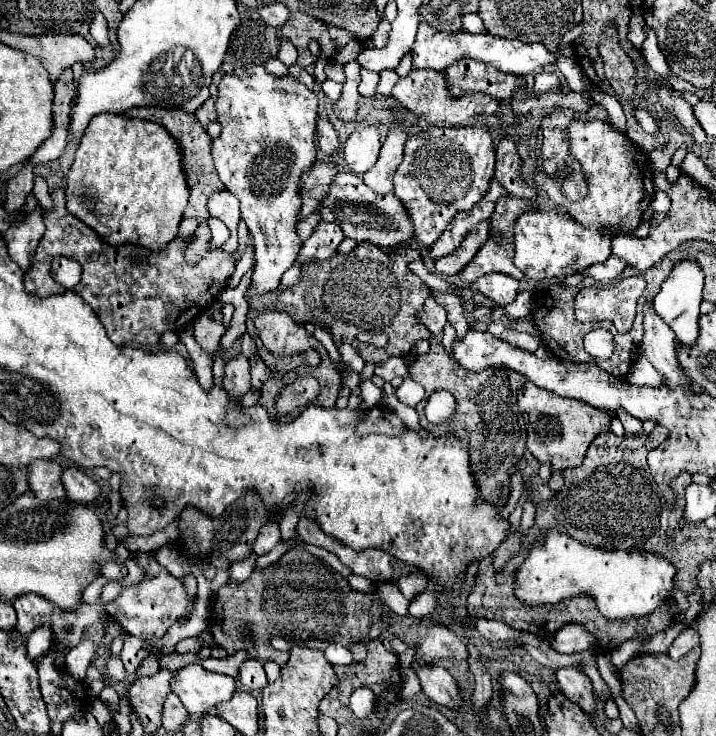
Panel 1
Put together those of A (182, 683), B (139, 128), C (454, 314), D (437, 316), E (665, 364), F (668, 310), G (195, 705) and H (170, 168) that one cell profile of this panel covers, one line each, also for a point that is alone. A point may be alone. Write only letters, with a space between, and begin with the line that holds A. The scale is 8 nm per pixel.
A G
B H
C
D
E
F

